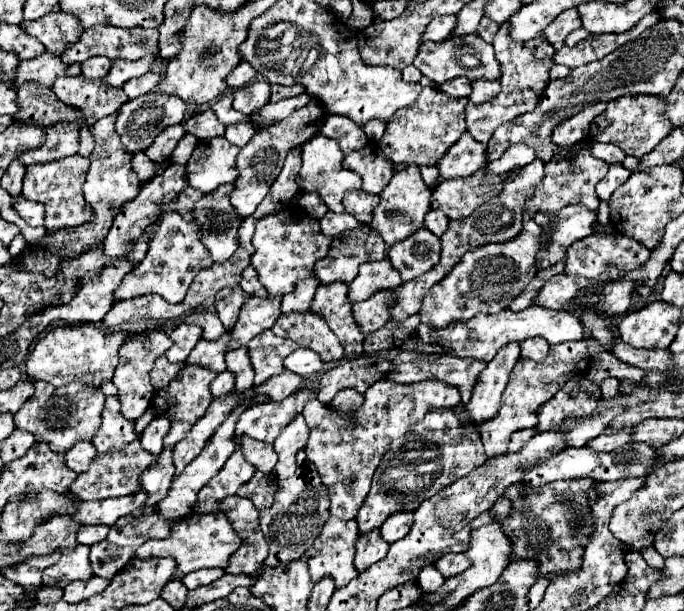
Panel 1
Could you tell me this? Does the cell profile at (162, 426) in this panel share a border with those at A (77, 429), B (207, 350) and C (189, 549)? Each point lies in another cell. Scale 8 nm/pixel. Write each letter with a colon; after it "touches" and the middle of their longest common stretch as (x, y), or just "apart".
A: apart
B: apart
C: apart

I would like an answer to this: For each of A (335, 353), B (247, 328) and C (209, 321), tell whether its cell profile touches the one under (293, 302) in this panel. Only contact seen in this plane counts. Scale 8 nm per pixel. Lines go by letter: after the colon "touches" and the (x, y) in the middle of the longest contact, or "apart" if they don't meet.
A: touches (295, 311)
B: touches (280, 305)
C: apart

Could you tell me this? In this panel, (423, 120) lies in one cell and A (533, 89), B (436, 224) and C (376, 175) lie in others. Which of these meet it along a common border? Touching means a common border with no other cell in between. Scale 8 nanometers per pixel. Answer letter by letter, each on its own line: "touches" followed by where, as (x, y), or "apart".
A: touches (464, 117)
B: apart
C: touches (384, 153)

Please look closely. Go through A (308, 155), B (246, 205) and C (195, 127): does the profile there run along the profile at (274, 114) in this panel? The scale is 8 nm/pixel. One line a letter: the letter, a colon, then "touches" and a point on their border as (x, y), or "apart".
A: apart
B: touches (288, 115)
C: apart

